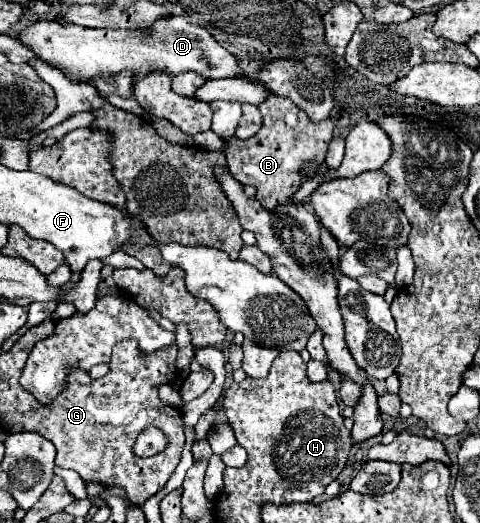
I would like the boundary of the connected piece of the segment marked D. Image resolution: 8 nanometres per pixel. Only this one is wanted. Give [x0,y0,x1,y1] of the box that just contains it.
[19,17,243,81]

